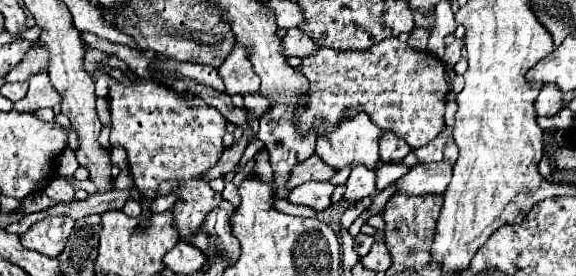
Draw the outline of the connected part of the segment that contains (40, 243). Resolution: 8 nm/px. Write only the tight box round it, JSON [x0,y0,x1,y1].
[19,216,75,258]

